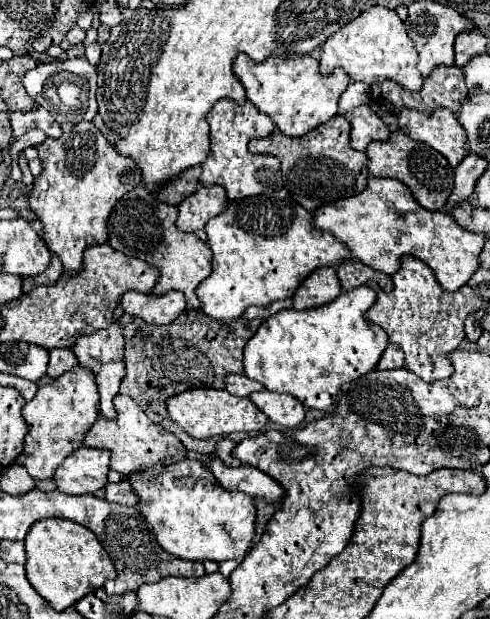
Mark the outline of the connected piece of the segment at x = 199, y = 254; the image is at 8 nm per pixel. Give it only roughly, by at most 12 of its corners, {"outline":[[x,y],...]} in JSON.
{"outline":[[135,189],[109,217],[109,245],[161,271],[153,295],[197,285],[213,253],[177,209]]}

